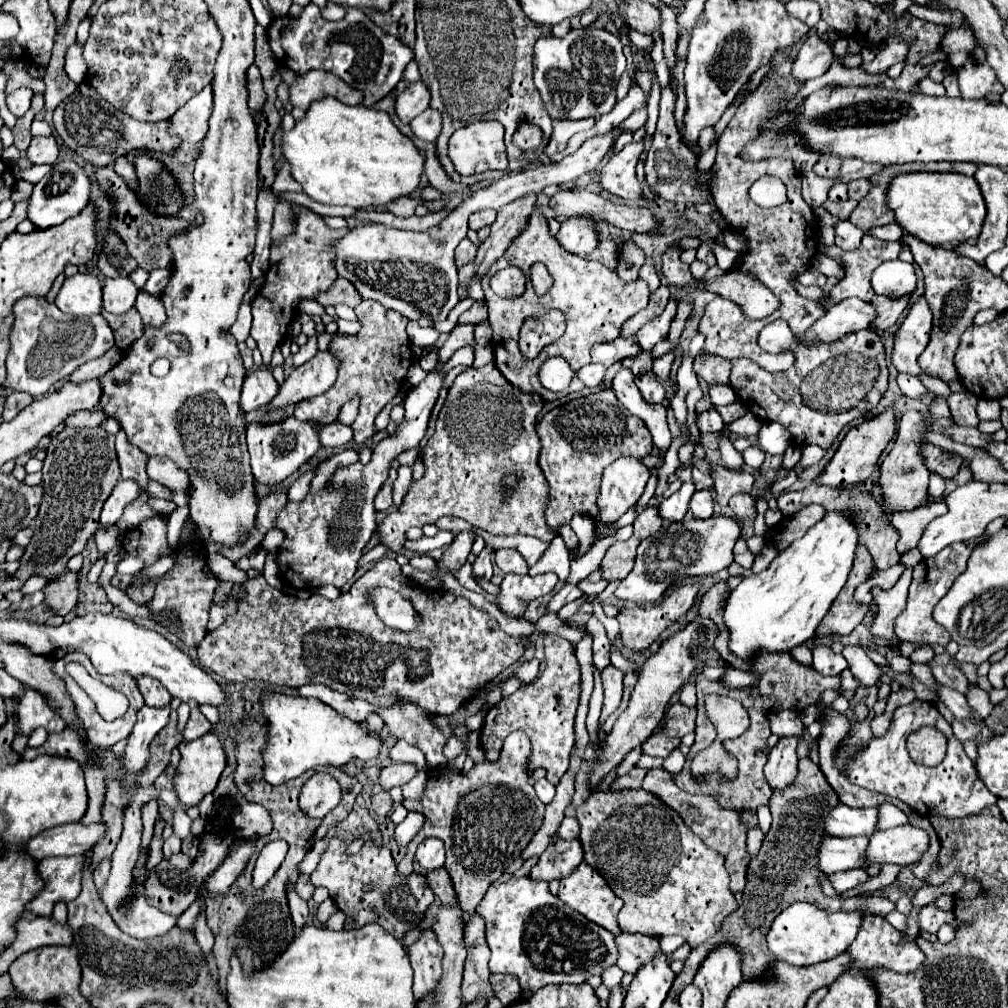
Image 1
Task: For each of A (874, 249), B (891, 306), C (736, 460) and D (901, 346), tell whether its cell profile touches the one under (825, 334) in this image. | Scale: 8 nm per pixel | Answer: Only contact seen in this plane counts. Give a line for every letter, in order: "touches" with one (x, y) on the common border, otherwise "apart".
A: touches (853, 296)
B: touches (876, 312)
C: apart
D: apart

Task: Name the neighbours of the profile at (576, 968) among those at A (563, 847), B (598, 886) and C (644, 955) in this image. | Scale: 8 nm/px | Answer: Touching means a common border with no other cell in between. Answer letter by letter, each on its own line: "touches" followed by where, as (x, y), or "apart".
A: touches (538, 879)
B: touches (584, 915)
C: touches (617, 949)

